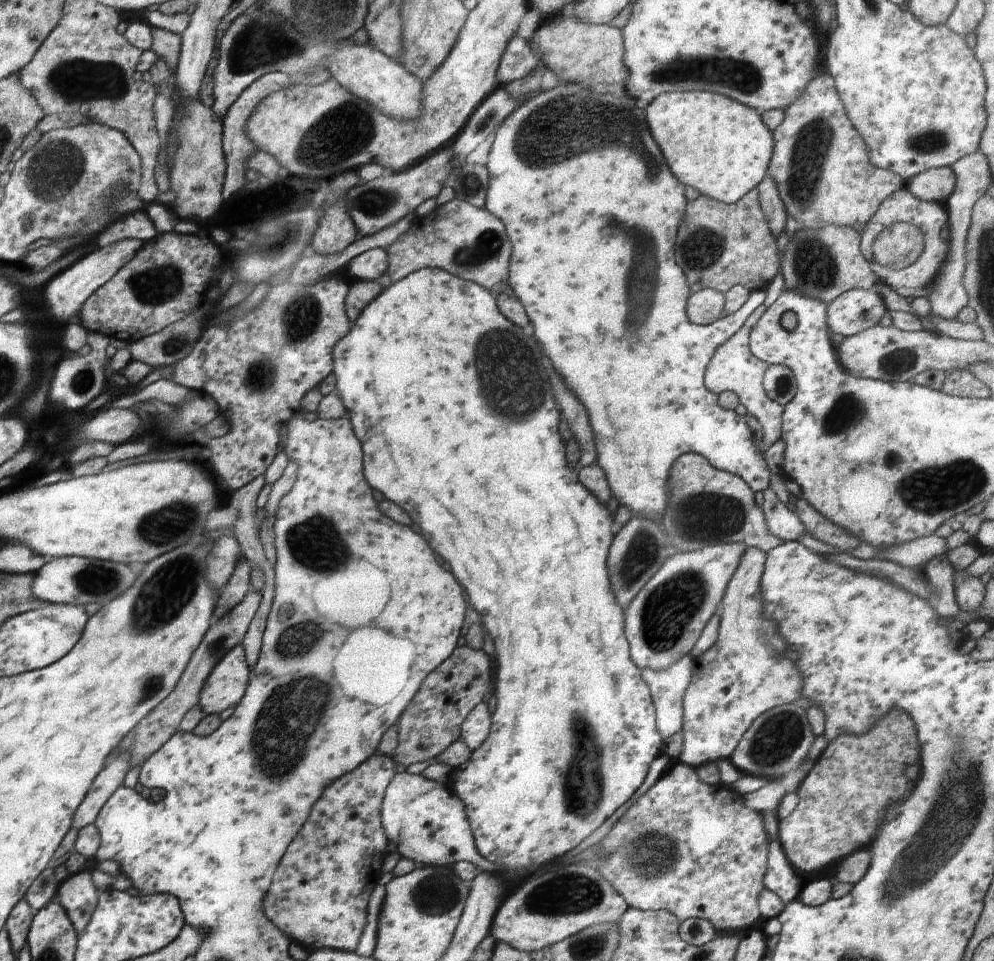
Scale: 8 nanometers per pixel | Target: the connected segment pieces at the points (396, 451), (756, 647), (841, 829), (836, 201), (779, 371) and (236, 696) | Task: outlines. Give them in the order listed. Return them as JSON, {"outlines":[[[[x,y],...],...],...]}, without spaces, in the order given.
{"outlines":[[[[427,267],[413,274],[406,276],[403,280],[393,282],[388,288],[384,288],[381,294],[374,298],[356,318],[356,321],[352,324],[351,330],[335,345],[333,349],[333,364],[334,364],[334,378],[336,378],[335,392],[340,398],[340,401],[344,404],[347,411],[347,417],[351,423],[354,435],[358,438],[362,451],[363,451],[363,476],[368,484],[372,484],[374,490],[380,490],[388,500],[396,502],[396,504],[408,504],[408,506],[400,506],[404,508],[412,520],[420,526],[422,530],[422,536],[428,540],[428,544],[432,546],[434,552],[438,552],[452,568],[454,576],[458,578],[458,582],[464,586],[466,594],[468,594],[468,602],[476,608],[476,612],[482,616],[482,622],[484,626],[488,628],[490,636],[494,638],[494,650],[498,654],[498,684],[496,684],[496,696],[498,696],[498,708],[494,712],[494,716],[491,716],[491,730],[488,734],[488,739],[484,740],[484,743],[477,749],[471,752],[470,759],[464,764],[458,767],[455,771],[458,774],[452,776],[452,782],[450,790],[460,798],[463,803],[465,814],[470,824],[475,848],[479,853],[479,856],[484,857],[488,862],[494,863],[496,868],[500,868],[506,876],[500,877],[502,880],[507,878],[518,878],[525,873],[532,874],[539,873],[541,865],[546,866],[552,864],[559,856],[565,856],[569,851],[576,848],[586,837],[592,834],[596,829],[600,828],[602,824],[623,804],[626,804],[634,793],[642,786],[647,776],[649,767],[653,760],[664,753],[664,740],[660,737],[655,724],[655,709],[649,694],[648,686],[644,683],[641,676],[641,670],[638,669],[631,660],[629,654],[629,643],[625,638],[625,614],[618,604],[614,602],[614,596],[610,592],[610,578],[608,578],[608,572],[606,572],[606,562],[609,554],[611,543],[613,542],[614,535],[612,533],[612,522],[614,516],[607,511],[604,504],[600,504],[594,496],[590,496],[584,486],[576,480],[576,472],[568,470],[566,468],[566,462],[564,462],[564,444],[560,440],[560,434],[558,434],[558,420],[560,420],[560,414],[556,410],[556,404],[554,404],[554,394],[552,394],[552,386],[550,386],[550,380],[548,376],[544,376],[546,368],[544,364],[540,364],[540,360],[544,360],[544,354],[542,354],[542,348],[540,344],[534,340],[534,338],[528,338],[518,326],[514,326],[510,320],[506,320],[498,308],[496,308],[496,297],[490,290],[484,289],[475,283],[460,279],[447,271],[438,269],[436,267]]],[[[748,547],[745,550],[720,603],[721,622],[716,644],[694,661],[692,681],[683,699],[684,717],[681,731],[684,733],[684,748],[678,762],[684,765],[696,768],[711,761],[731,759],[740,738],[756,718],[779,705],[792,704],[801,696],[802,678],[792,661],[782,657],[782,652],[788,648],[779,636],[777,627],[763,616],[760,582],[766,558],[767,554],[757,547]]],[[[898,708],[882,718],[867,734],[842,734],[828,743],[821,758],[814,762],[813,768],[799,785],[798,806],[790,816],[779,820],[778,837],[783,852],[794,869],[812,874],[820,872],[852,852],[869,846],[887,807],[908,794],[911,783],[903,771],[907,765],[920,763],[920,749],[914,722]]],[[[815,74],[815,76],[808,82],[803,93],[799,95],[799,98],[796,98],[796,101],[792,105],[789,105],[784,112],[785,114],[782,123],[772,132],[774,140],[773,156],[769,163],[767,175],[776,182],[780,199],[784,204],[787,214],[792,215],[798,220],[800,228],[802,229],[818,229],[825,225],[847,225],[848,227],[863,231],[864,227],[870,221],[870,218],[874,216],[878,211],[878,208],[882,205],[882,202],[884,202],[890,194],[905,187],[905,183],[891,171],[878,169],[869,162],[867,147],[864,145],[862,138],[855,130],[855,127],[851,124],[850,118],[846,115],[844,104],[841,102],[840,96],[835,88],[834,80],[831,78],[830,74]]],[[[772,364],[766,370],[763,388],[773,402],[784,406],[796,395],[796,378],[790,368]]],[[[242,644],[230,650],[209,675],[200,692],[199,708],[206,715],[220,715],[236,706],[244,697],[251,669],[245,658]]]]}

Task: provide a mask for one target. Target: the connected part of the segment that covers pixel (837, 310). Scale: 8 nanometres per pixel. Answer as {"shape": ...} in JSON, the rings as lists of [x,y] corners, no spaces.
{"shape":[[[851,289],[828,305],[829,330],[844,337],[859,334],[879,325],[893,304],[893,300],[886,300],[870,289]]]}

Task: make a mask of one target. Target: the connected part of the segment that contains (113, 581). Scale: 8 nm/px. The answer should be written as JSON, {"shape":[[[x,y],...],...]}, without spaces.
{"shape":[[[81,557],[51,559],[34,576],[32,592],[35,598],[52,605],[82,606],[92,603],[104,606],[114,598],[122,596],[138,578],[127,565]]]}

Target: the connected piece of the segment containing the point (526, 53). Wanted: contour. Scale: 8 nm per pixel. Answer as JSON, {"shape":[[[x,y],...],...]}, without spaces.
{"shape":[[[514,36],[506,46],[499,62],[497,80],[506,85],[524,76],[530,75],[539,66],[539,60],[533,54],[529,42]]]}

